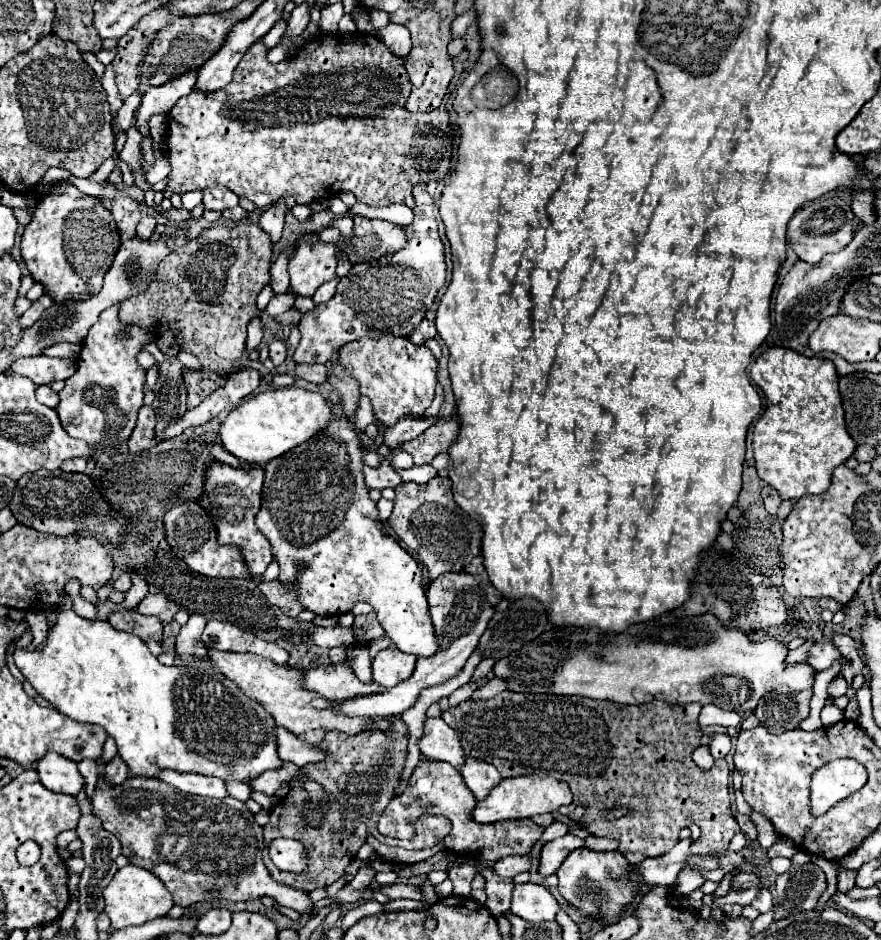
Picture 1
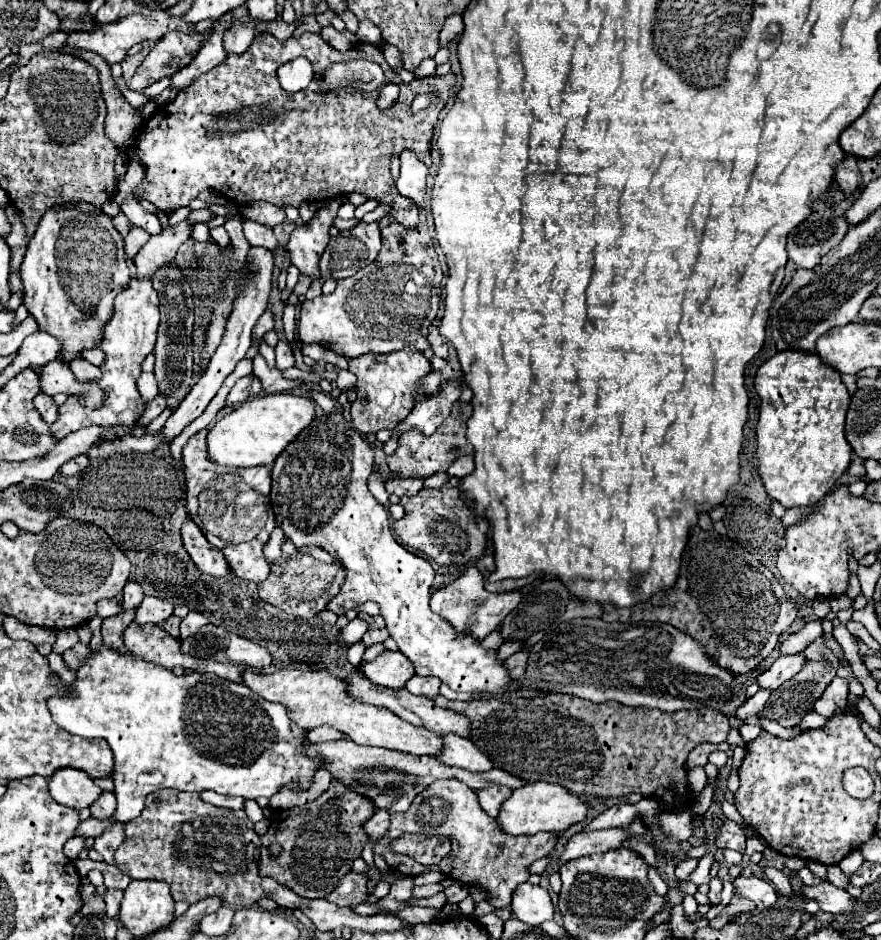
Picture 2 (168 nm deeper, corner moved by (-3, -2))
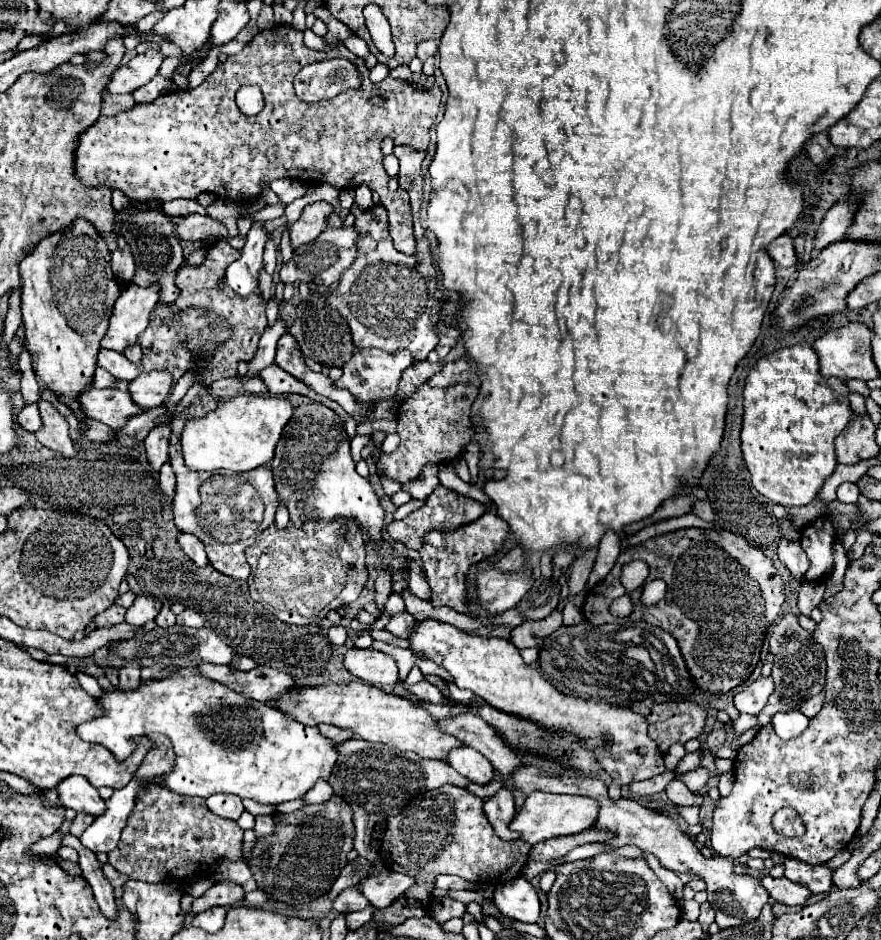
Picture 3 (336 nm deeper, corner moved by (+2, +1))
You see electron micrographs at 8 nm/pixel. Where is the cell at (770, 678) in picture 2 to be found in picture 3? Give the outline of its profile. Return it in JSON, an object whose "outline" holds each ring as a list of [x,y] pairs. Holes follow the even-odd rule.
{"outline":[[[758,677],[758,681],[750,683],[748,687],[744,687],[736,697],[734,697],[734,707],[740,713],[750,713],[750,715],[758,715],[760,709],[766,705],[770,693],[774,691],[774,681],[772,677],[762,679]]]}

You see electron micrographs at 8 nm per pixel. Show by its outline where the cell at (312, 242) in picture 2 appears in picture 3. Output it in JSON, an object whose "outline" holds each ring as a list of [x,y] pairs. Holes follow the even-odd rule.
{"outline":[[[312,203],[304,207],[300,219],[290,225],[290,239],[292,247],[300,247],[304,243],[314,241],[322,229],[326,229],[326,217],[332,213],[330,203]]]}

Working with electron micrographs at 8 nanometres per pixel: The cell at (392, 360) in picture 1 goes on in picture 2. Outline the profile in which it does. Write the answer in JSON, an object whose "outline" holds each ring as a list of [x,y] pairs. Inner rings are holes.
{"outline":[[[403,348],[391,354],[363,354],[359,358],[351,358],[349,372],[357,376],[357,400],[351,404],[353,428],[361,434],[377,432],[383,428],[393,430],[393,426],[413,410],[419,398],[427,398],[427,392],[419,390],[419,384],[431,370],[431,362],[423,352],[415,348]]]}

